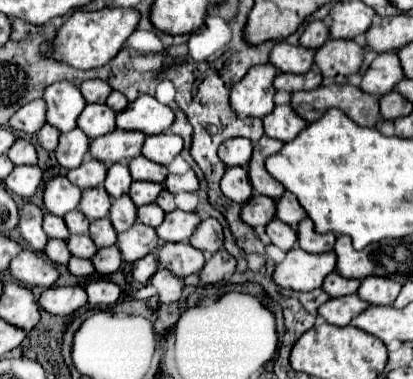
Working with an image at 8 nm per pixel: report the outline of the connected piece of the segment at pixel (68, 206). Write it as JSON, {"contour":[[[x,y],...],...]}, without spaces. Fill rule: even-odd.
{"contour":[[[56,176],[44,188],[44,206],[50,214],[64,216],[66,212],[72,212],[78,208],[80,194],[82,194],[82,190],[74,184],[70,184],[70,180],[66,180],[66,176]]]}

